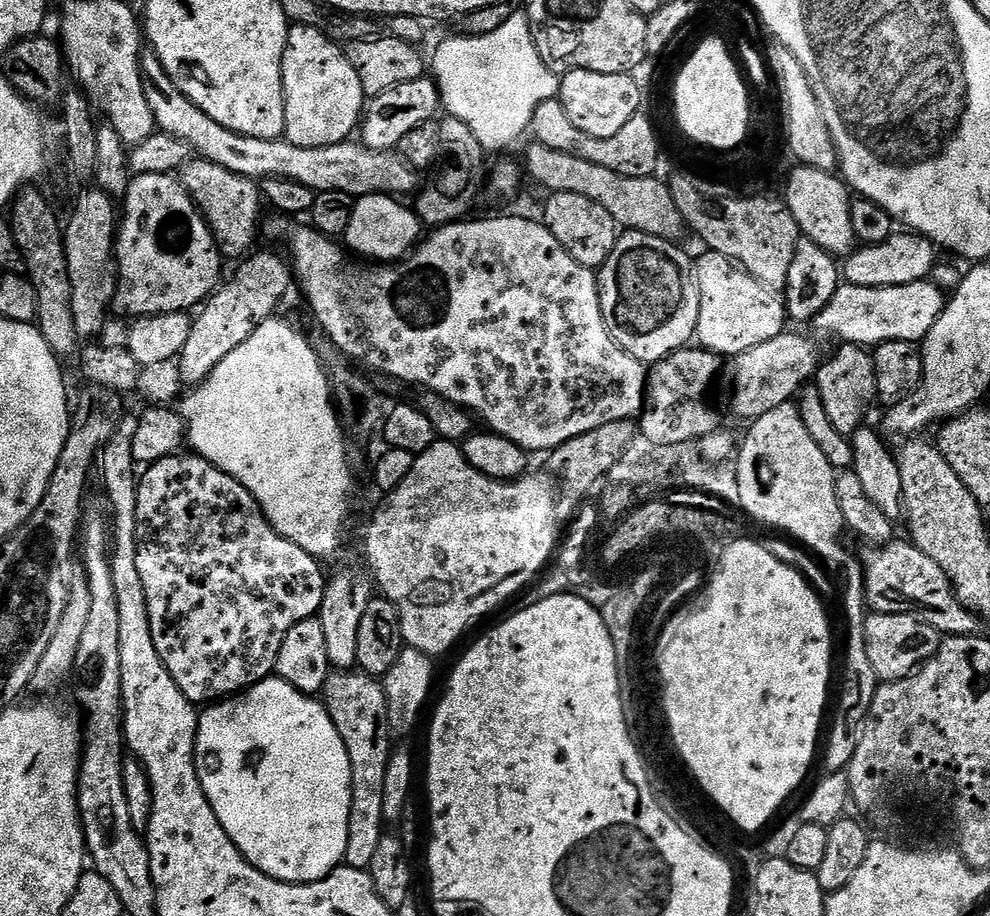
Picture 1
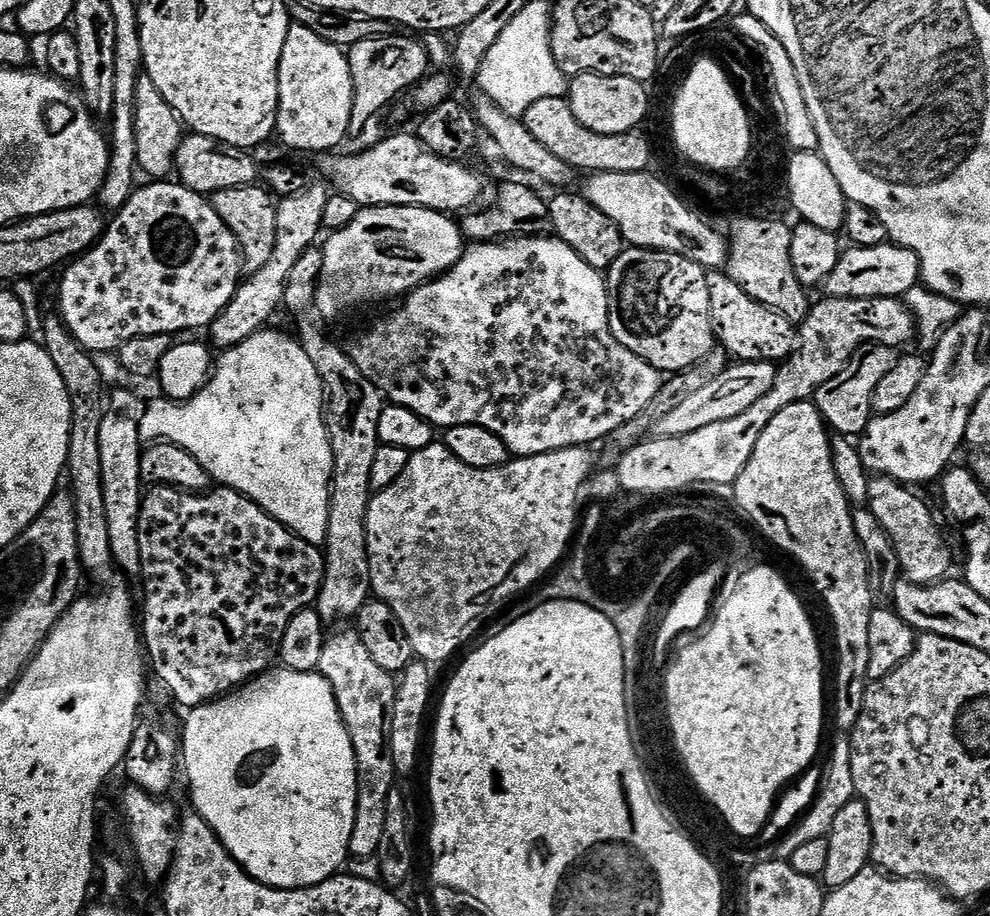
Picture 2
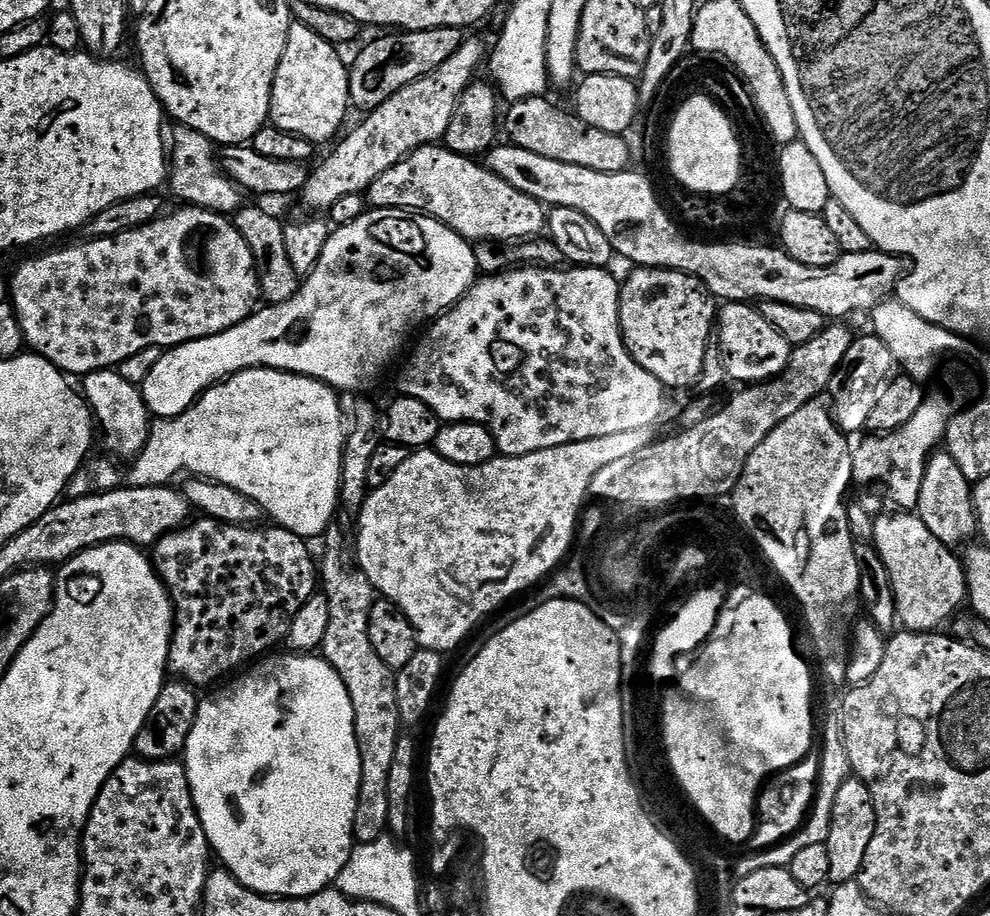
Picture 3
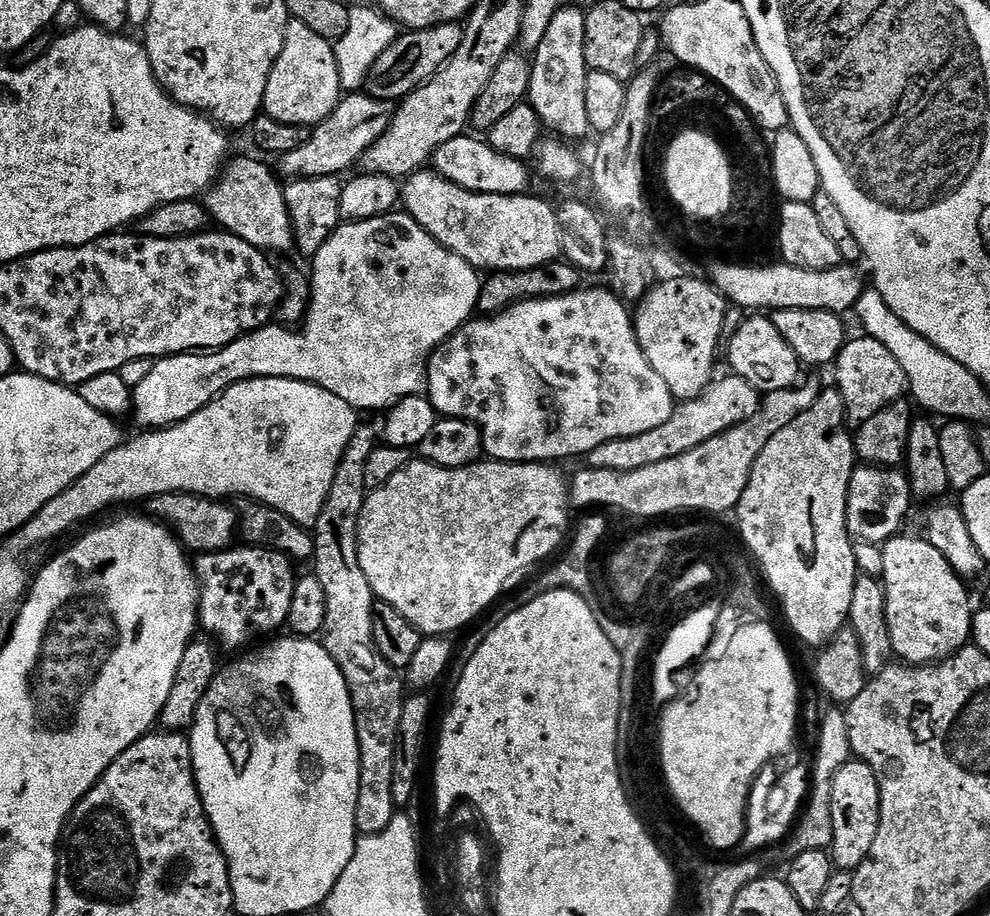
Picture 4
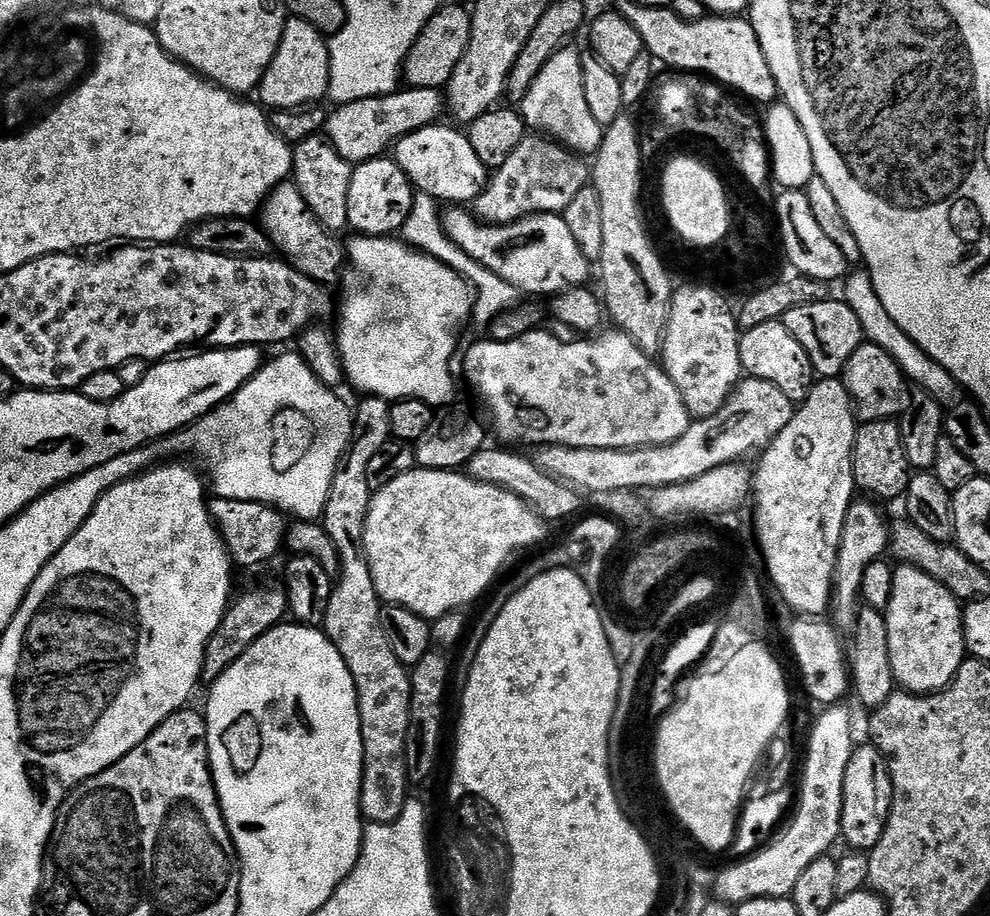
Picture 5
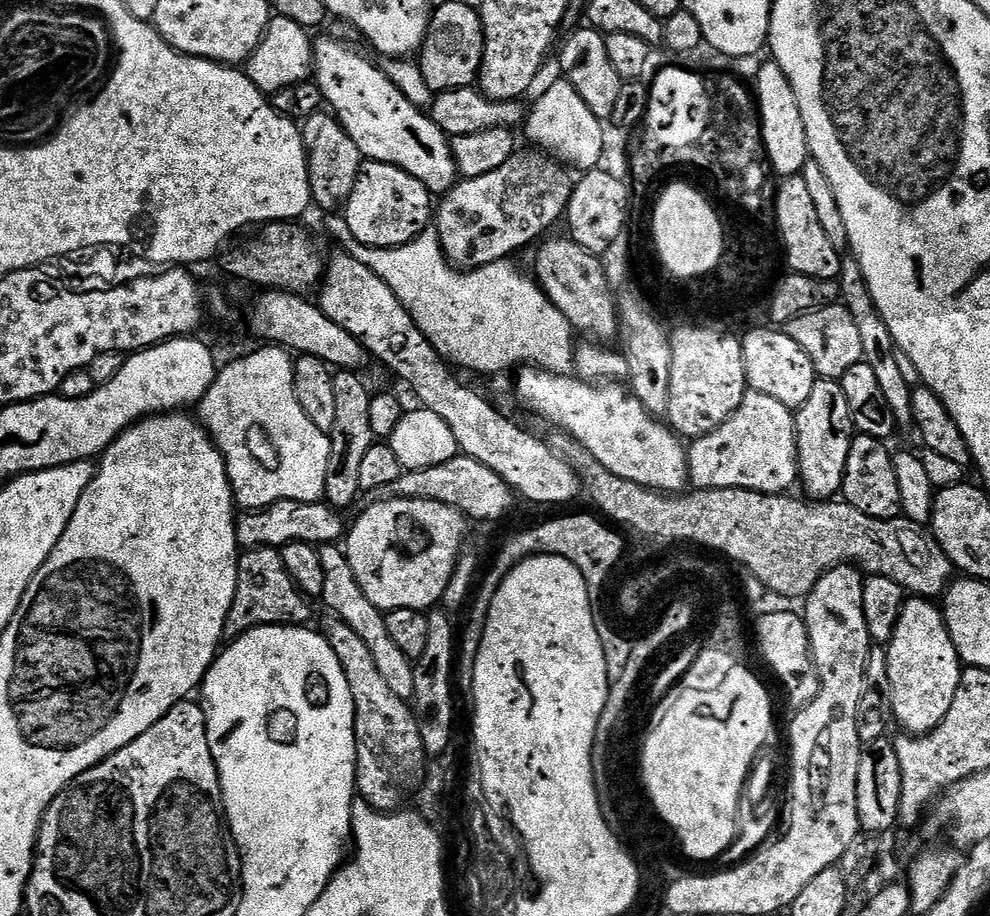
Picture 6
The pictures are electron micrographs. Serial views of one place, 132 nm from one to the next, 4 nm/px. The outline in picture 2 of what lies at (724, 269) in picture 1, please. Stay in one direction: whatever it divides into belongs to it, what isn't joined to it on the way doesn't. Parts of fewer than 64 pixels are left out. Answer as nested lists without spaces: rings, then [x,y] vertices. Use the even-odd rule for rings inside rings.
[[[723,271],[708,272],[710,290],[710,314],[715,339],[728,351],[729,357],[737,361],[783,362],[796,349],[797,329],[782,314],[754,302]]]

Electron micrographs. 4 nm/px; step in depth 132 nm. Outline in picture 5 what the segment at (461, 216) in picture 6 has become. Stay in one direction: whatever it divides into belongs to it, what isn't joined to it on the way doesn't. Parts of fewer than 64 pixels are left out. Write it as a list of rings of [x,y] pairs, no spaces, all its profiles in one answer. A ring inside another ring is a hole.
[[[540,134],[525,135],[523,142],[502,162],[500,168],[491,173],[488,185],[484,191],[476,197],[474,201],[474,215],[482,224],[493,226],[503,226],[513,224],[515,220],[521,220],[527,216],[537,216],[543,212],[554,212],[563,214],[566,206],[574,199],[574,194],[578,190],[589,187],[590,168],[587,163],[583,164],[581,157],[577,153],[569,152],[562,144],[557,144],[551,139],[545,138]]]

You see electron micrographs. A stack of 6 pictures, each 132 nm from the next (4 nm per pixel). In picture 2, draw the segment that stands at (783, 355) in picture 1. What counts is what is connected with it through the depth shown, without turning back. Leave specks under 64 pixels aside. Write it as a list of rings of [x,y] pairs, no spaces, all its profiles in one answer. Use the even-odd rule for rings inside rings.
[[[741,361],[729,365],[718,378],[711,379],[702,390],[695,391],[690,398],[683,400],[666,418],[655,423],[654,432],[657,437],[681,436],[694,434],[694,430],[702,430],[702,426],[710,426],[714,422],[726,422],[729,418],[738,418],[745,410],[750,410],[766,390],[774,384],[777,365],[771,361]]]

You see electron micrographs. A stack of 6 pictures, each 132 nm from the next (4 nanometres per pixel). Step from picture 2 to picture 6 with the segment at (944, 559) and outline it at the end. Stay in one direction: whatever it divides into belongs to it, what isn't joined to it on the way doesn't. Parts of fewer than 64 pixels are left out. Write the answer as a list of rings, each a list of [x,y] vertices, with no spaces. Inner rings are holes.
[[[908,598],[905,599],[902,610],[898,614],[898,622],[894,626],[892,639],[886,645],[888,654],[888,669],[890,670],[890,706],[897,725],[901,724],[905,733],[915,737],[926,736],[933,732],[950,714],[950,702],[954,702],[954,694],[960,685],[960,673],[962,661],[956,653],[954,642],[948,633],[948,627],[944,621],[943,611],[936,608],[931,599]]]

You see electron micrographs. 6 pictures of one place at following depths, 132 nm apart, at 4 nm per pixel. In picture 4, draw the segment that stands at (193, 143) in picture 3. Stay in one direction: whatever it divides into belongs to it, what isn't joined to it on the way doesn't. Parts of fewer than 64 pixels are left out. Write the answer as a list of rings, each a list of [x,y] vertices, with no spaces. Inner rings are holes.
[[[240,156],[234,160],[223,169],[222,175],[206,193],[209,217],[215,223],[217,220],[223,231],[242,238],[242,242],[250,242],[250,246],[259,248],[265,254],[293,251],[296,235],[292,229],[290,210],[286,206],[281,177],[273,169],[272,173],[263,164],[263,159]]]

